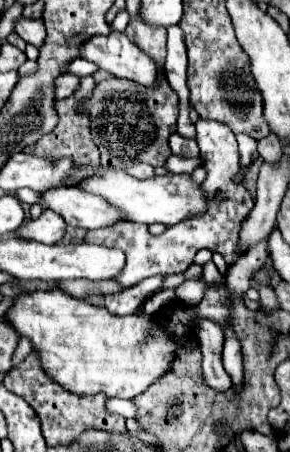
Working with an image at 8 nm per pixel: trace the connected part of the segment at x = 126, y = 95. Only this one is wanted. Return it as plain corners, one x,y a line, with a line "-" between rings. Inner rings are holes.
133,16
133,20
127,24
125,36
155,60
157,82
153,86
141,86
133,80
111,76
107,80
101,80
93,88
89,100
79,104
79,108
85,108
85,116
89,118
91,140
101,152
101,166
131,168
141,162
151,166
163,166
165,160
171,156
167,140
177,128
179,114
179,96
169,86
163,68
167,32
163,28
149,28
147,24
141,24
137,16

